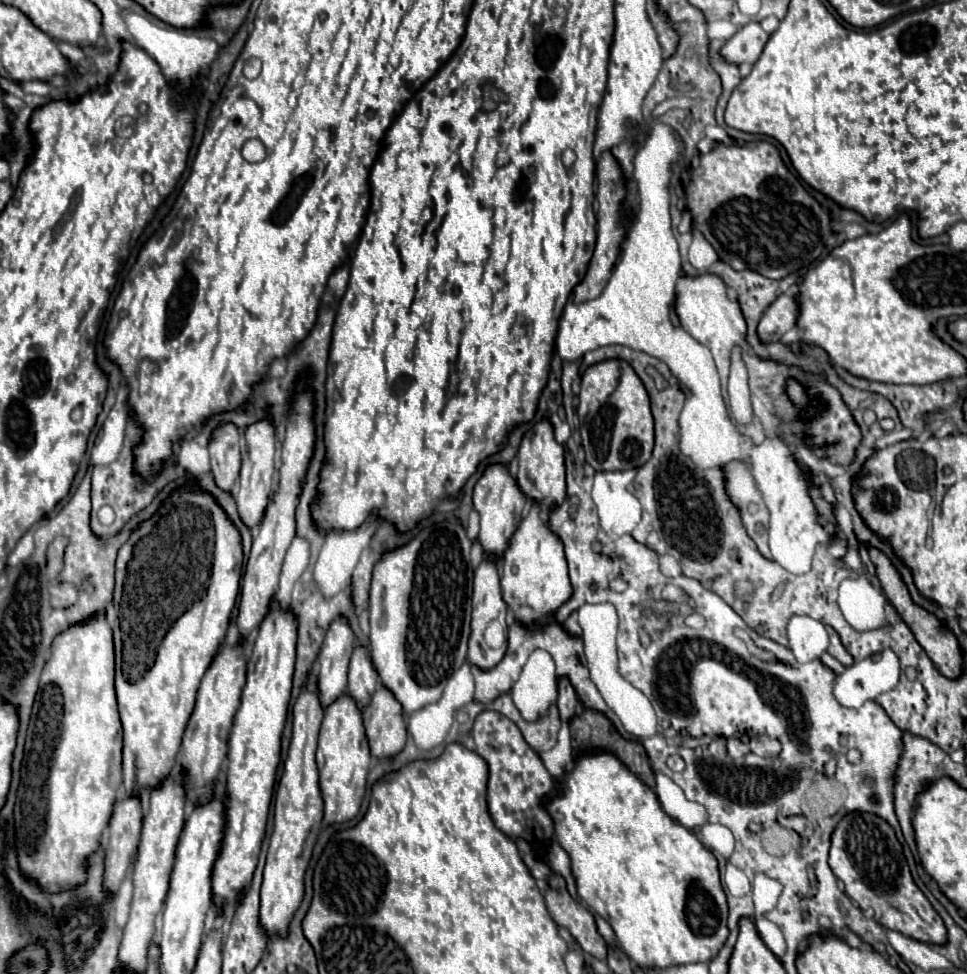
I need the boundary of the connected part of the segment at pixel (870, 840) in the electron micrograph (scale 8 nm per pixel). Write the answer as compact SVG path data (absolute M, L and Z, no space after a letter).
M862 812L842 818L832 834L828 864L836 878L844 882L848 898L852 898L860 910L868 910L870 906L874 910L874 920L880 926L926 944L942 946L948 942L948 932L942 918L914 884L902 854L902 846L896 840L890 824L882 818Z

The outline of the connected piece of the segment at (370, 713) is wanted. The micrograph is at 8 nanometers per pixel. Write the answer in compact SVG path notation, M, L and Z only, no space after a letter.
M380 686L362 714L372 756L394 756L404 748L406 742L404 710L388 688Z

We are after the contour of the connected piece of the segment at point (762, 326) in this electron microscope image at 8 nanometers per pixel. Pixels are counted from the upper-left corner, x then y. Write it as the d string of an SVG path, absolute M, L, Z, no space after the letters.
M792 294L778 296L762 314L758 322L758 338L764 344L778 342L790 328L796 326L798 306Z

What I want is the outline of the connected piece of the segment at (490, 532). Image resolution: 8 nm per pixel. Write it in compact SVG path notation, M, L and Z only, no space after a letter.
M490 464L478 478L474 486L474 508L480 514L480 534L478 540L482 544L484 554L500 560L502 550L508 546L508 540L512 532L516 530L518 522L522 520L522 510L526 506L528 498L518 486L516 478L510 474L510 468L506 464Z

